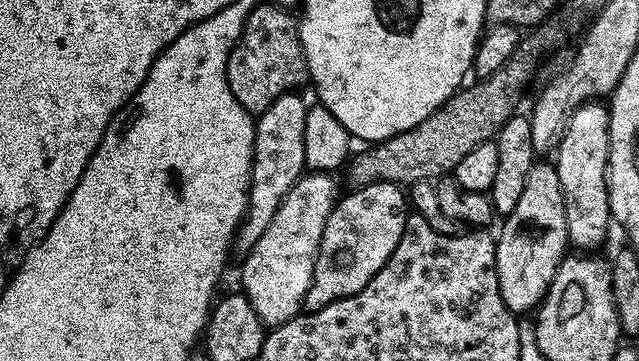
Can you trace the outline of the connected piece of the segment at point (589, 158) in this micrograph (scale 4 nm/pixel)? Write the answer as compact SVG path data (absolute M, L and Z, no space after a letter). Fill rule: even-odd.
M603 102L584 103L570 117L570 121L566 125L566 133L562 137L560 146L554 152L558 181L562 181L568 241L573 248L584 253L595 252L595 247L602 246L604 238L608 235L608 226L613 226L614 223L608 200L608 150L610 149L610 117L608 113L609 108Z

